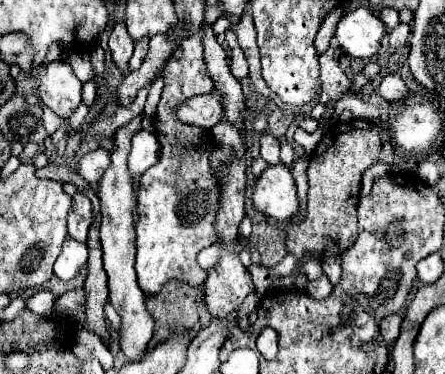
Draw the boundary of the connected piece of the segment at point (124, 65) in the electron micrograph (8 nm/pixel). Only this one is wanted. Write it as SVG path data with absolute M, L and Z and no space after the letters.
M125 23L115 25L115 29L109 37L109 49L111 49L115 65L121 71L127 71L129 69L129 59L131 59L131 53L133 53L133 39L129 37Z

